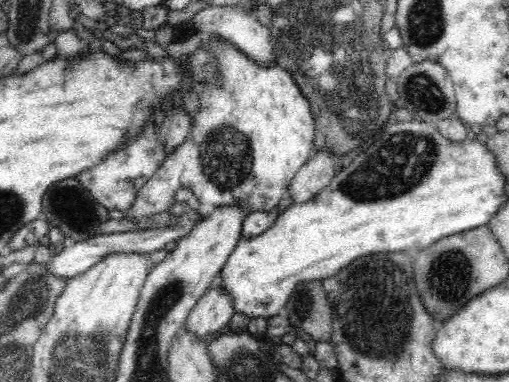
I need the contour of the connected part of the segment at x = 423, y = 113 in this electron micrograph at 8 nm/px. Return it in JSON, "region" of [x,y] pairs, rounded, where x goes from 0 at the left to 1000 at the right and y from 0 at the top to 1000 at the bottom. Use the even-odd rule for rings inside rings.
{"region":[[[833,157],[811,165],[778,207],[784,257],[776,267],[782,283],[796,283],[811,309],[839,322],[859,325],[896,301],[896,251],[884,194],[874,175],[855,160]]]}

